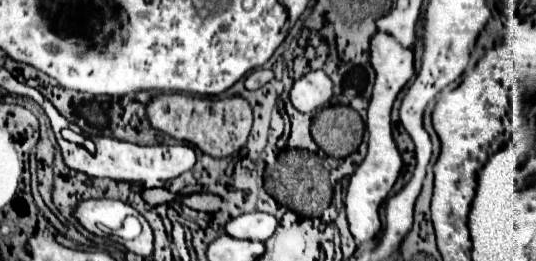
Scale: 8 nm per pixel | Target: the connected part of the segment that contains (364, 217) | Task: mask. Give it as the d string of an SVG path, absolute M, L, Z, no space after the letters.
M377 32L371 40L371 64L375 68L377 80L373 86L373 98L371 98L369 114L367 114L369 152L365 156L365 160L361 162L361 166L351 176L349 186L347 186L347 196L345 196L347 220L349 220L349 228L351 228L351 234L357 244L371 242L379 234L379 230L381 230L379 206L387 198L387 194L393 188L393 184L401 172L401 166L403 166L403 160L401 160L399 148L395 144L393 130L391 130L391 108L393 108L397 94L403 90L403 86L415 74L415 56L413 56L413 50L403 48L391 36Z

